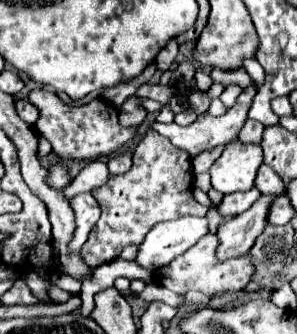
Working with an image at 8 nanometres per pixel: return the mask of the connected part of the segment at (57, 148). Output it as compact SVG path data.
M32 89L30 101L38 107L40 117L36 121L36 129L42 137L46 137L52 145L52 151L60 159L76 159L76 161L96 161L102 155L110 155L118 151L122 145L132 141L138 135L138 127L122 127L118 123L118 111L110 103L102 103L104 99L94 99L86 105L74 107L62 103L56 93L48 89Z

